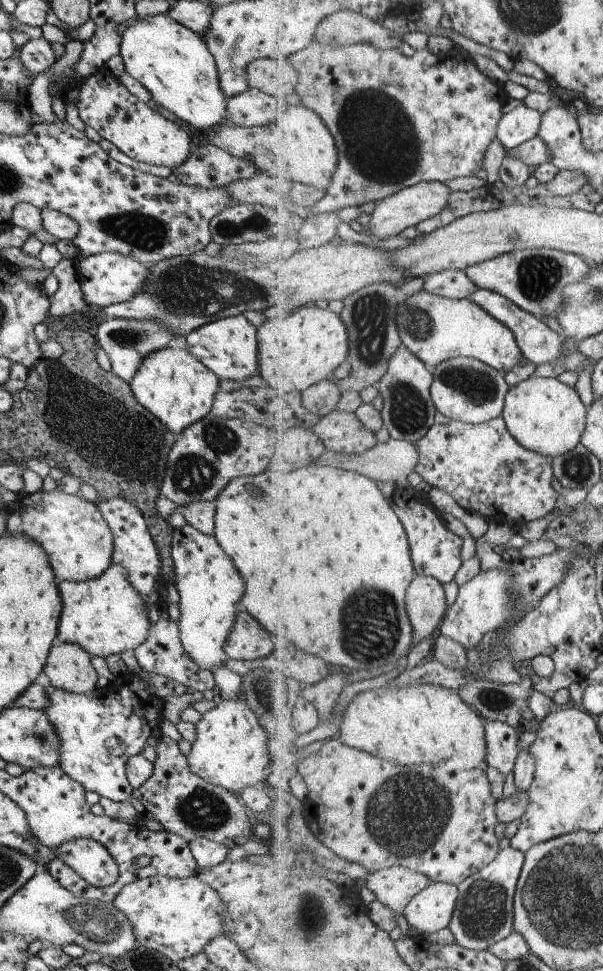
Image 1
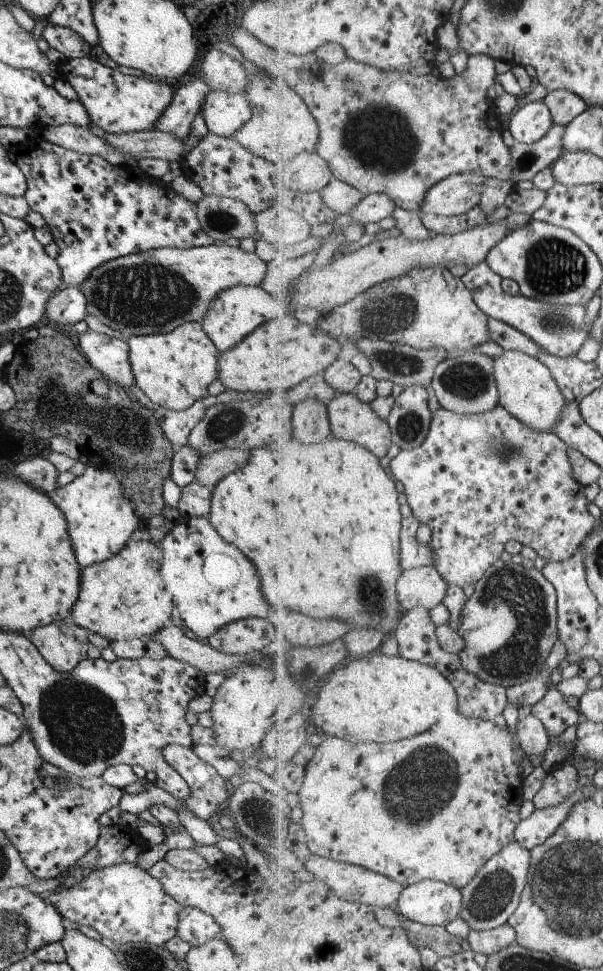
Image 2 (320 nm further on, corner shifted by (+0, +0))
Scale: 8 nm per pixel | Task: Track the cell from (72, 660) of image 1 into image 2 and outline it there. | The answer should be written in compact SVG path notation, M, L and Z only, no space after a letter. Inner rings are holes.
M65 619L32 628L27 637L51 668L65 672L87 658L88 633L73 621Z

